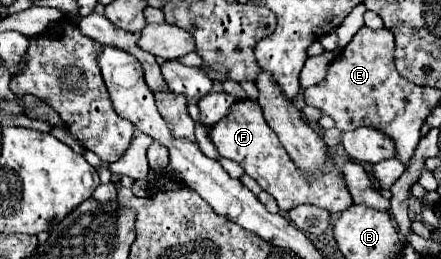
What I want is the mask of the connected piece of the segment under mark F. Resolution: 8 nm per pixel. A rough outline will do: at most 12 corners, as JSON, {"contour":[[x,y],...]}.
{"contour":[[235,102],[209,128],[287,212],[353,204],[333,156],[307,180],[267,126],[259,104]]}

